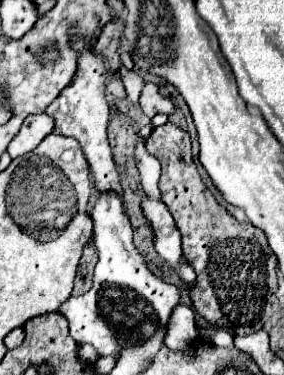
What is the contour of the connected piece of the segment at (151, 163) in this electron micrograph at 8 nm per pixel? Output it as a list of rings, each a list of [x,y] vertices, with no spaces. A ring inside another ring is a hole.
[[[144,142],[136,146],[136,162],[140,168],[140,176],[142,176],[142,188],[146,190],[150,198],[160,200],[160,190],[158,190],[160,162],[152,154],[148,154],[148,150],[144,148]]]

